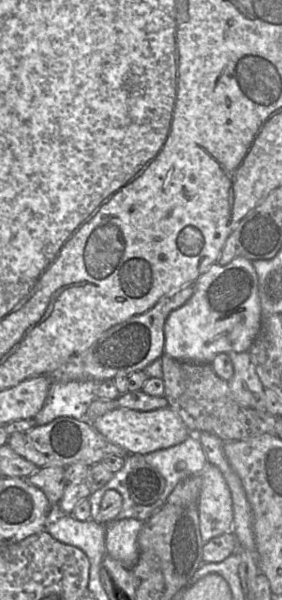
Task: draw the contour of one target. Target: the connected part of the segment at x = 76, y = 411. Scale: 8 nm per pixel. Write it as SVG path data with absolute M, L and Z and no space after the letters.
M93 380L70 381L66 383L51 382L45 403L34 418L36 424L44 425L58 417L72 417L77 420L86 421L86 412L93 400L97 398L94 394L97 383Z

